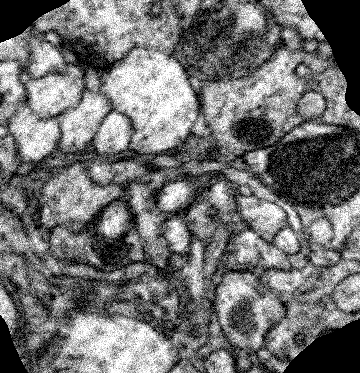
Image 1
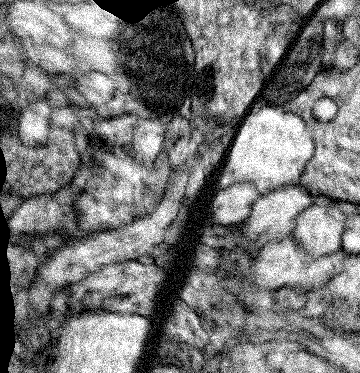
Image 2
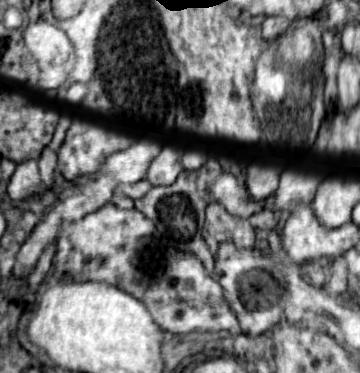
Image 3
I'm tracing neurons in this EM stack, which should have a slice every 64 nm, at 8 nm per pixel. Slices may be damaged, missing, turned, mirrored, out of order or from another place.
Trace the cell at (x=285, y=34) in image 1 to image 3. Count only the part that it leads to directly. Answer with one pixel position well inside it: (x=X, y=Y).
(x=272, y=27)

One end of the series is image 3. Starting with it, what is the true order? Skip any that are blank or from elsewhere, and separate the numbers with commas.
3, 2, 1

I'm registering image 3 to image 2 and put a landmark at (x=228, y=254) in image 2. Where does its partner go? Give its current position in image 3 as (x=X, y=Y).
(x=260, y=234)

